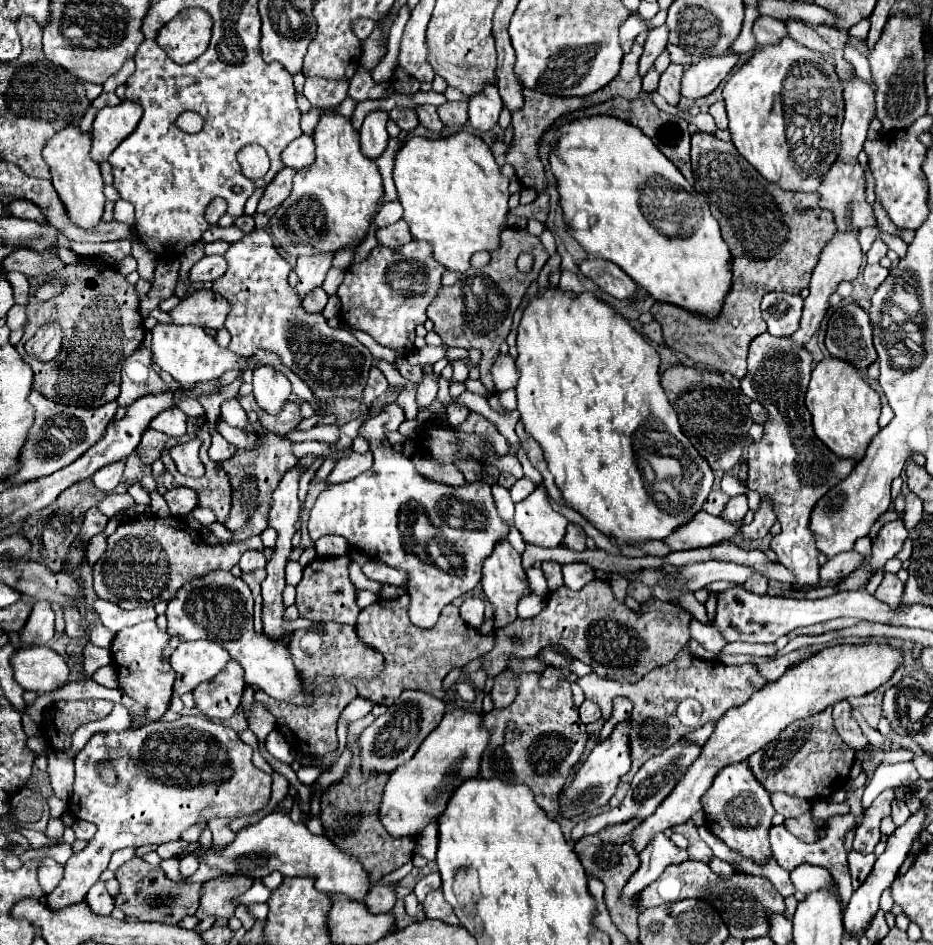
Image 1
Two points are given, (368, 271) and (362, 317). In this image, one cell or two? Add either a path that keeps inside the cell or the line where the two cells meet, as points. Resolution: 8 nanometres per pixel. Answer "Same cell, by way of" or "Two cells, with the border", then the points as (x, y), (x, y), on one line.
Same cell, by way of (366, 293)

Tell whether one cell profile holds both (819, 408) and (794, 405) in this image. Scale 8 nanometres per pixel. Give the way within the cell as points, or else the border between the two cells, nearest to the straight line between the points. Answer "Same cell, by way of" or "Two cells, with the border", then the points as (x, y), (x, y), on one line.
Two cells, with the border (813, 368), (805, 397), (805, 405), (811, 414), (814, 434), (836, 456), (852, 459), (856, 464)

